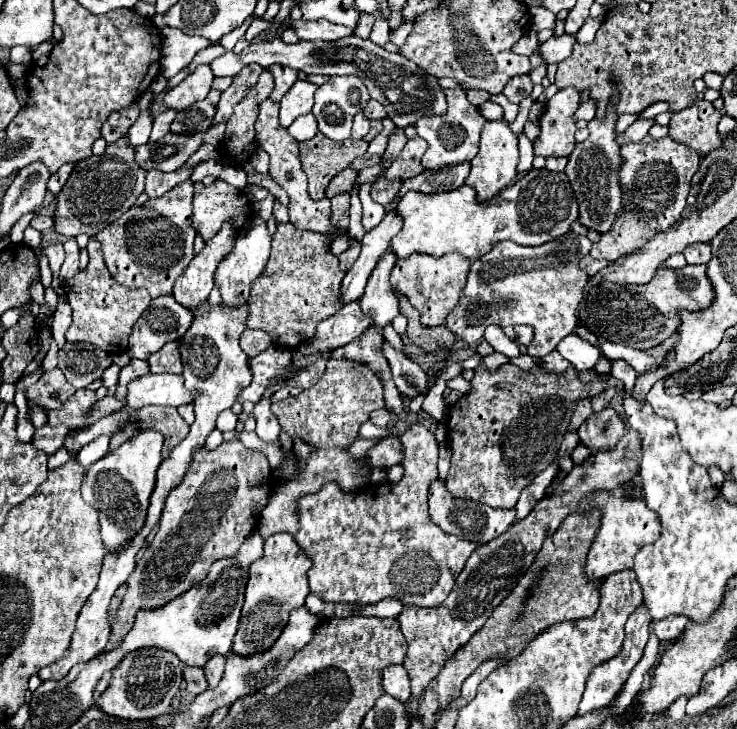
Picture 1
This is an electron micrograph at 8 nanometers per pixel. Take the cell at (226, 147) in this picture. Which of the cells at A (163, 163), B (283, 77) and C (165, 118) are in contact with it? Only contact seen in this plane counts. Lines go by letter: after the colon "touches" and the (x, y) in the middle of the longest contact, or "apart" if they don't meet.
A: touches (223, 134)
B: touches (273, 81)
C: apart

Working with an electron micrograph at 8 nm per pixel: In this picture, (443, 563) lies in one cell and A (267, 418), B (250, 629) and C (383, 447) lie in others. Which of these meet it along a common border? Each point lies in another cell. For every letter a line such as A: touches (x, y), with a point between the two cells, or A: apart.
A: apart
B: touches (311, 561)
C: touches (400, 449)

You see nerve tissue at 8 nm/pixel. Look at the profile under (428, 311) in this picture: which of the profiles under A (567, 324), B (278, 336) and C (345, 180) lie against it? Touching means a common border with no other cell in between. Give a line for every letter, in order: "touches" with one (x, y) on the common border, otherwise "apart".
A: touches (460, 294)
B: apart
C: apart

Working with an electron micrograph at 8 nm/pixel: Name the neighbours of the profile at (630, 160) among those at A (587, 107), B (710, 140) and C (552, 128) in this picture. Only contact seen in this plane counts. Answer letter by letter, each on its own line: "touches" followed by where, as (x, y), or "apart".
A: apart
B: touches (685, 145)
C: apart

